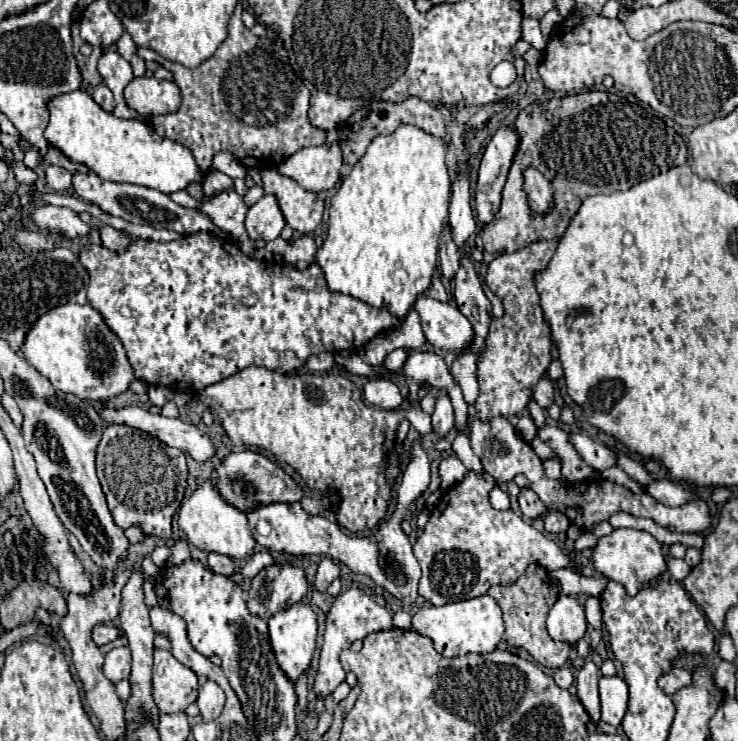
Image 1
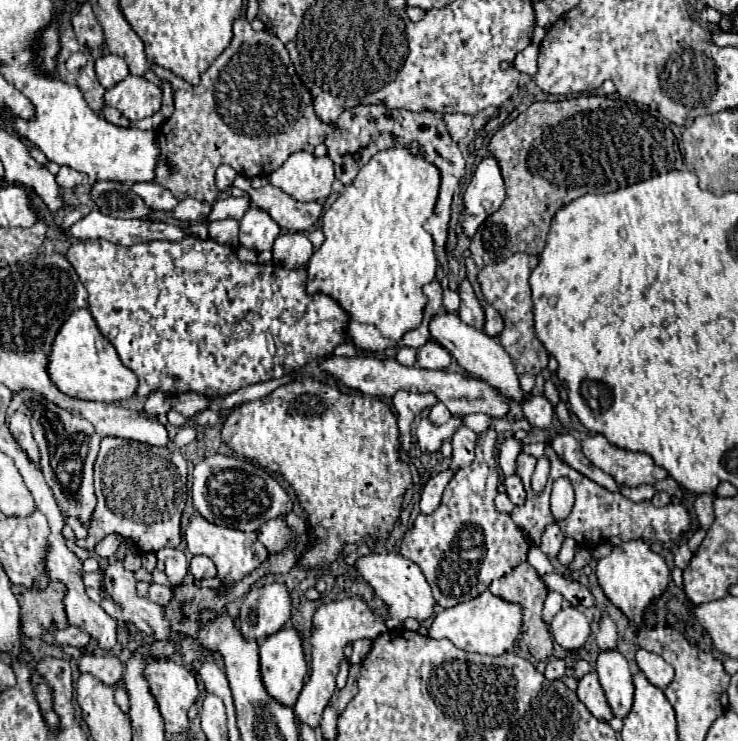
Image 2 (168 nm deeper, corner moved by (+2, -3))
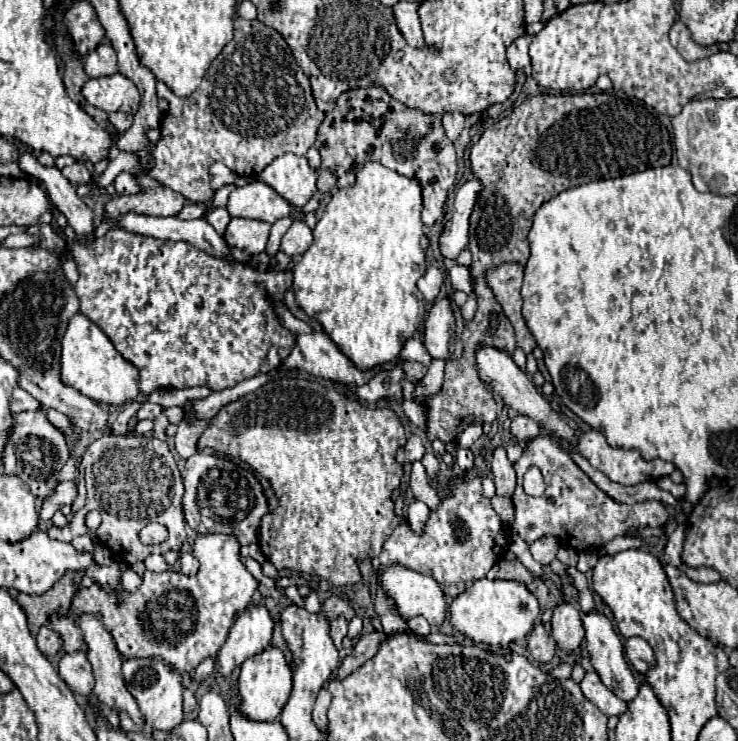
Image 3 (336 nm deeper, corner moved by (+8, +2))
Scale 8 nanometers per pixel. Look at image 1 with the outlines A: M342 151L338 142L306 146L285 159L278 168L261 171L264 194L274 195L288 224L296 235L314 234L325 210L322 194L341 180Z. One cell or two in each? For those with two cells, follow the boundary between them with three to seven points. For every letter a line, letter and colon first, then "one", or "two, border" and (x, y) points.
A: two, border (277, 168), (281, 174), (289, 176), (307, 190), (321, 195)

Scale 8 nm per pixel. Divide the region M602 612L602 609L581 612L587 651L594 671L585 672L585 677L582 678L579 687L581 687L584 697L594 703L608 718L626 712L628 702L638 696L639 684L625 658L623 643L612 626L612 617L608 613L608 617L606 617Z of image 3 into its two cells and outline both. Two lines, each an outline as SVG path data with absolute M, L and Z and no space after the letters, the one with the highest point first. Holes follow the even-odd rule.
M602 609L581 612L585 630L585 641L591 664L596 673L600 675L600 679L602 679L607 689L611 689L622 701L633 701L639 693L638 681L631 671L631 666L629 666L627 658L625 658L623 643L619 639L618 634L616 634L614 626L612 626L612 617L608 613L608 617L606 617L602 612Z
M595 670L591 673L585 672L585 677L582 678L579 687L581 687L584 697L594 703L600 712L606 715L606 718L619 716L626 712L628 702L622 701L611 689L607 689Z

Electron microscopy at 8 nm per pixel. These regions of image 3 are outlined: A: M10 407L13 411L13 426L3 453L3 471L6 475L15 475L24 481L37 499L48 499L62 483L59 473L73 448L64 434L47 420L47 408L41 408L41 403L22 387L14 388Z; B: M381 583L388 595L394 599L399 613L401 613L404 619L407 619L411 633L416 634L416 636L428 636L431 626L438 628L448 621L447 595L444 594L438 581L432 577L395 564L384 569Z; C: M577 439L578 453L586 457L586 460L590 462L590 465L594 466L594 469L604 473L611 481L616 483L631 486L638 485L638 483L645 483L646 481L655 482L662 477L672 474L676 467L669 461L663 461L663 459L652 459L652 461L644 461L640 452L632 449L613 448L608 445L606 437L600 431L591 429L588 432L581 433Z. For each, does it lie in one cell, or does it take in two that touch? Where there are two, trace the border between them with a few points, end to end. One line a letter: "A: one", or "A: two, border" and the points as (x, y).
A: two, border (40, 408), (21, 410), (13, 414)
B: two, border (407, 620), (412, 616), (420, 615), (431, 625)
C: one

